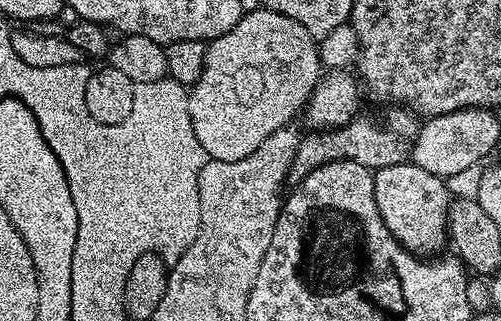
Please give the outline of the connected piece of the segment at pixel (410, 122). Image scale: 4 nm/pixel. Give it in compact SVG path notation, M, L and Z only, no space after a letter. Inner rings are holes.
M400 106L388 109L385 120L368 120L364 114L358 115L349 124L341 128L330 128L326 131L313 130L302 135L301 142L295 150L295 158L289 167L290 185L297 185L307 178L311 170L320 164L336 160L359 162L359 166L370 170L404 164L410 159L413 151L413 141L417 139L419 120L414 113Z

